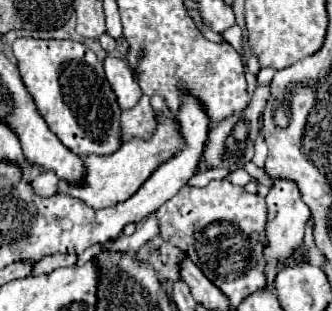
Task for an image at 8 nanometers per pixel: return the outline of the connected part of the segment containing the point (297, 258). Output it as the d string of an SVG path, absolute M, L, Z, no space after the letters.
M297 246L291 252L291 256L285 260L285 266L299 266L299 264L305 264L305 262L309 262L307 260L307 248L305 246Z

